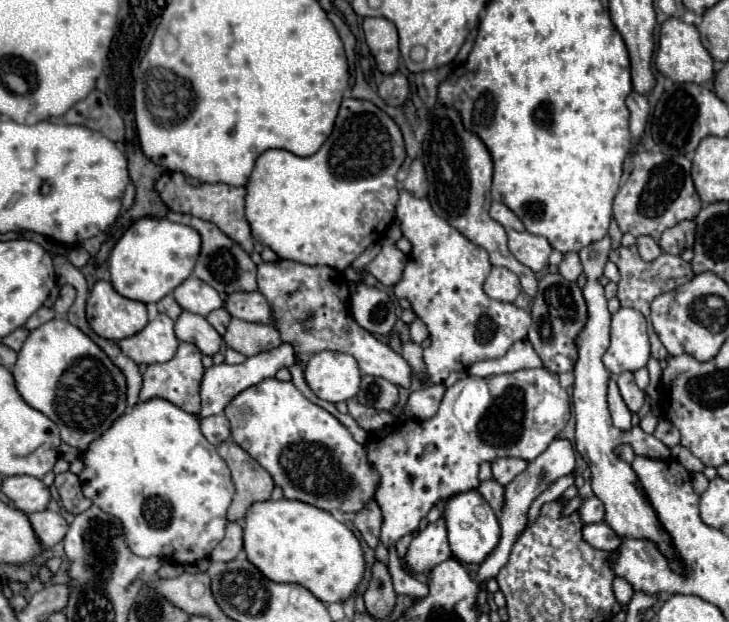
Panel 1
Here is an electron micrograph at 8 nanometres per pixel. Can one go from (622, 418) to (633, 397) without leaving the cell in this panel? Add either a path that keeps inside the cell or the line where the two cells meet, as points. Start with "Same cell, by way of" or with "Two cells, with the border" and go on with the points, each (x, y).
Two cells, with the border (614, 378), (624, 403), (633, 412)

